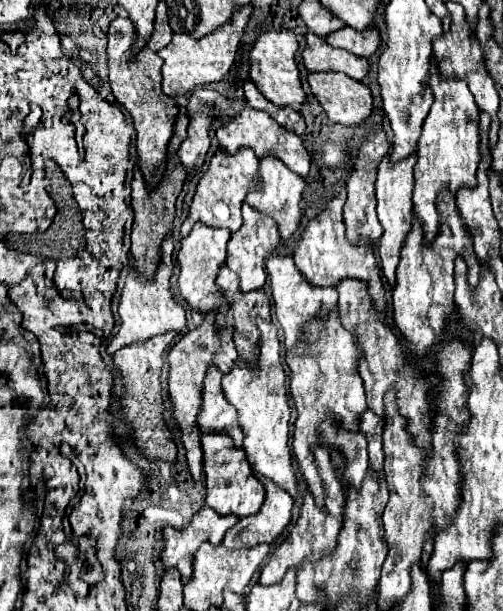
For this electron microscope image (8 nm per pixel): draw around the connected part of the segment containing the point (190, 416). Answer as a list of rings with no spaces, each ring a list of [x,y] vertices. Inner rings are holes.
[[[207,313],[203,323],[197,329],[185,333],[173,345],[173,351],[169,351],[169,397],[173,403],[173,417],[181,429],[181,441],[185,447],[189,471],[195,481],[201,481],[201,473],[203,473],[203,451],[199,445],[201,431],[195,425],[197,413],[201,409],[203,377],[207,365],[215,365],[223,373],[229,373],[229,369],[233,369],[235,365],[235,357],[237,357],[237,349],[233,345],[233,327],[215,329],[215,313]]]

